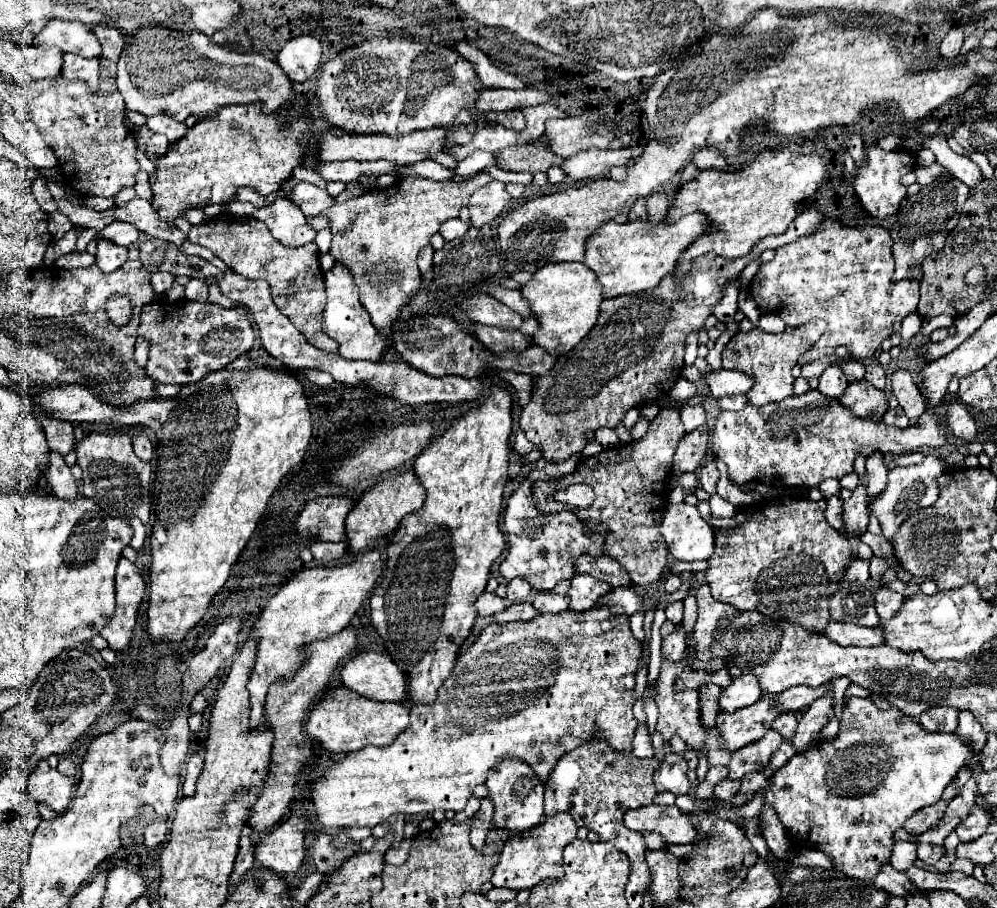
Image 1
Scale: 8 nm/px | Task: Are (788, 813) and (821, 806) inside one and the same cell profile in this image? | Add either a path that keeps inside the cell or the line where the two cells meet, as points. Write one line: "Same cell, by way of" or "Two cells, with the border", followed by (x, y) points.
Same cell, by way of (790, 812)

